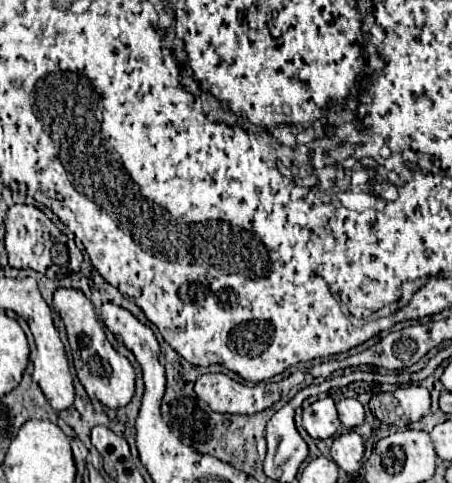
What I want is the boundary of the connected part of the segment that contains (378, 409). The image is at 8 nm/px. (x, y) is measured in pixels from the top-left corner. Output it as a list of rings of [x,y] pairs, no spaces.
[[[411,384],[393,392],[379,392],[371,398],[369,408],[383,424],[407,428],[411,422],[421,420],[429,412],[431,398],[427,388]]]

